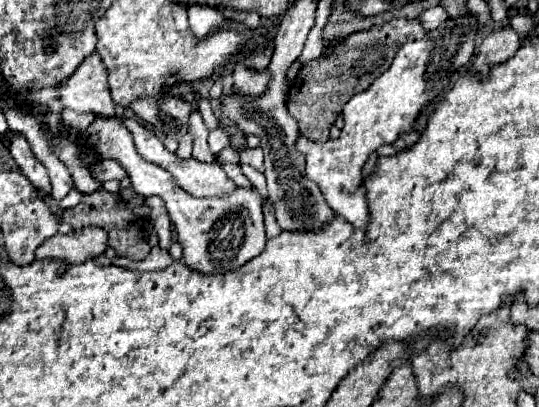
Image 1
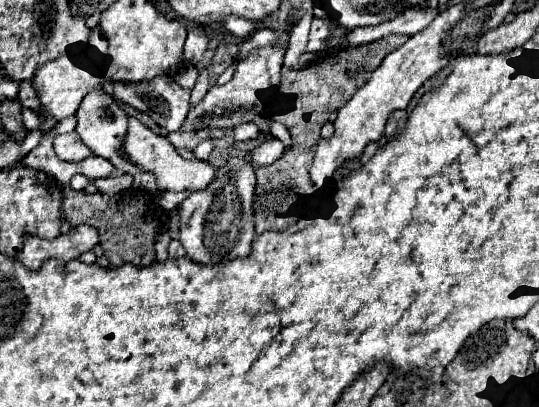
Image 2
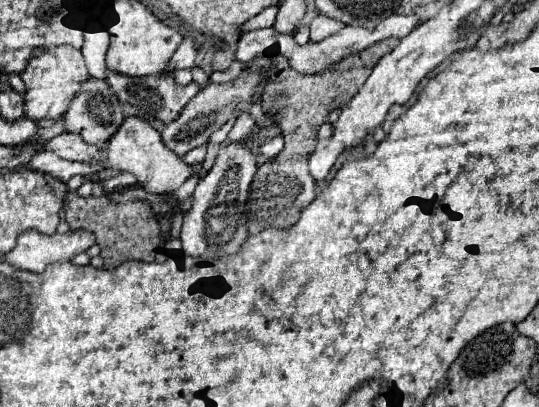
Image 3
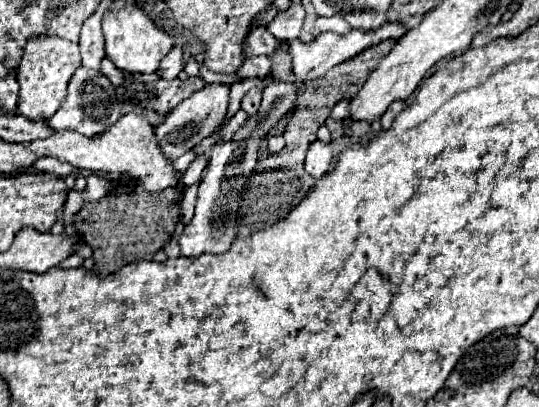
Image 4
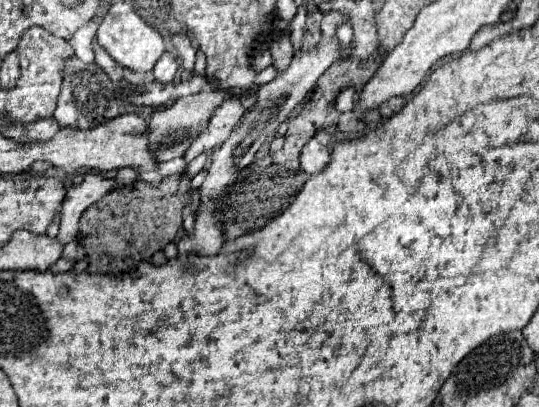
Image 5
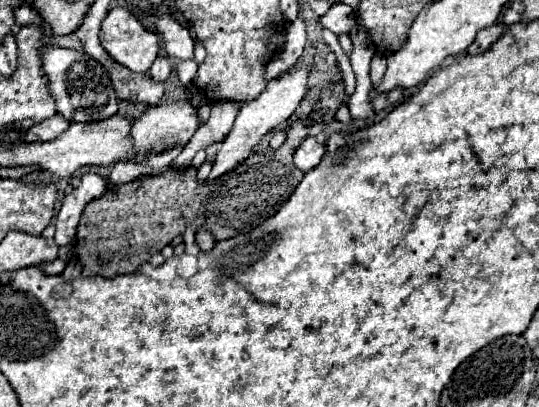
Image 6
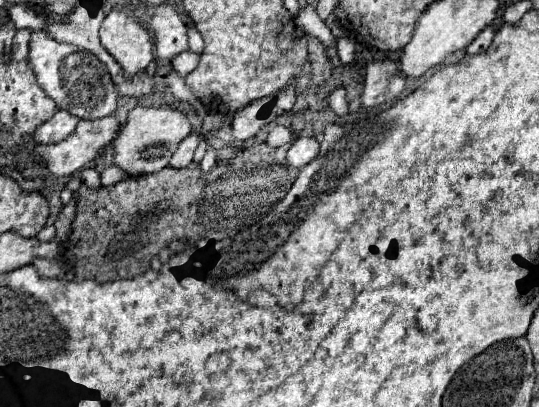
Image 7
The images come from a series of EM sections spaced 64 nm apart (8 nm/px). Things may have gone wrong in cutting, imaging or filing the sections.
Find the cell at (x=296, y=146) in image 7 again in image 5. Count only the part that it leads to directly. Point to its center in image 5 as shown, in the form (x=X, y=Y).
(x=314, y=158)

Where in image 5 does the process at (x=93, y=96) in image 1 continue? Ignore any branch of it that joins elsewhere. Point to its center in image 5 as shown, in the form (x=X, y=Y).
(x=35, y=96)

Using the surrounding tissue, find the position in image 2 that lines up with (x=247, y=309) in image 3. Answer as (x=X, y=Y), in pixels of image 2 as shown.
(x=247, y=309)

